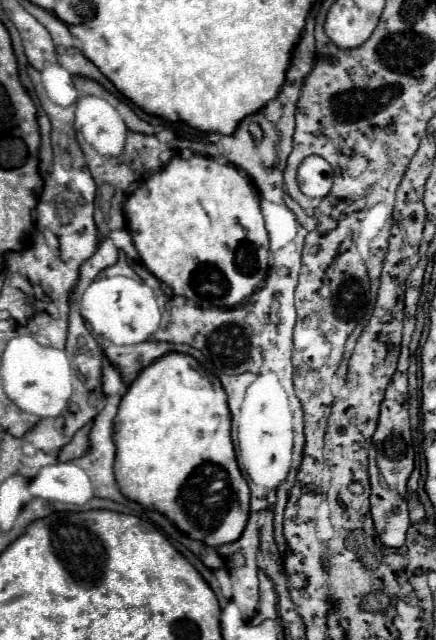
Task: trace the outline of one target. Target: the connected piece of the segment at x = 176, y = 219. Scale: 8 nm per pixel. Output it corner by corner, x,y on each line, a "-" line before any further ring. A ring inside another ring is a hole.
174,154
160,172
142,178
140,186
124,204
124,216
132,238
128,236
126,228
112,230
108,238
114,242
114,246
124,250
130,258
140,256
144,266
158,280
170,286
174,294
180,294
202,308
234,308
264,280
270,254
260,202
254,188
232,164
220,164
220,160
198,154
192,154
190,158

